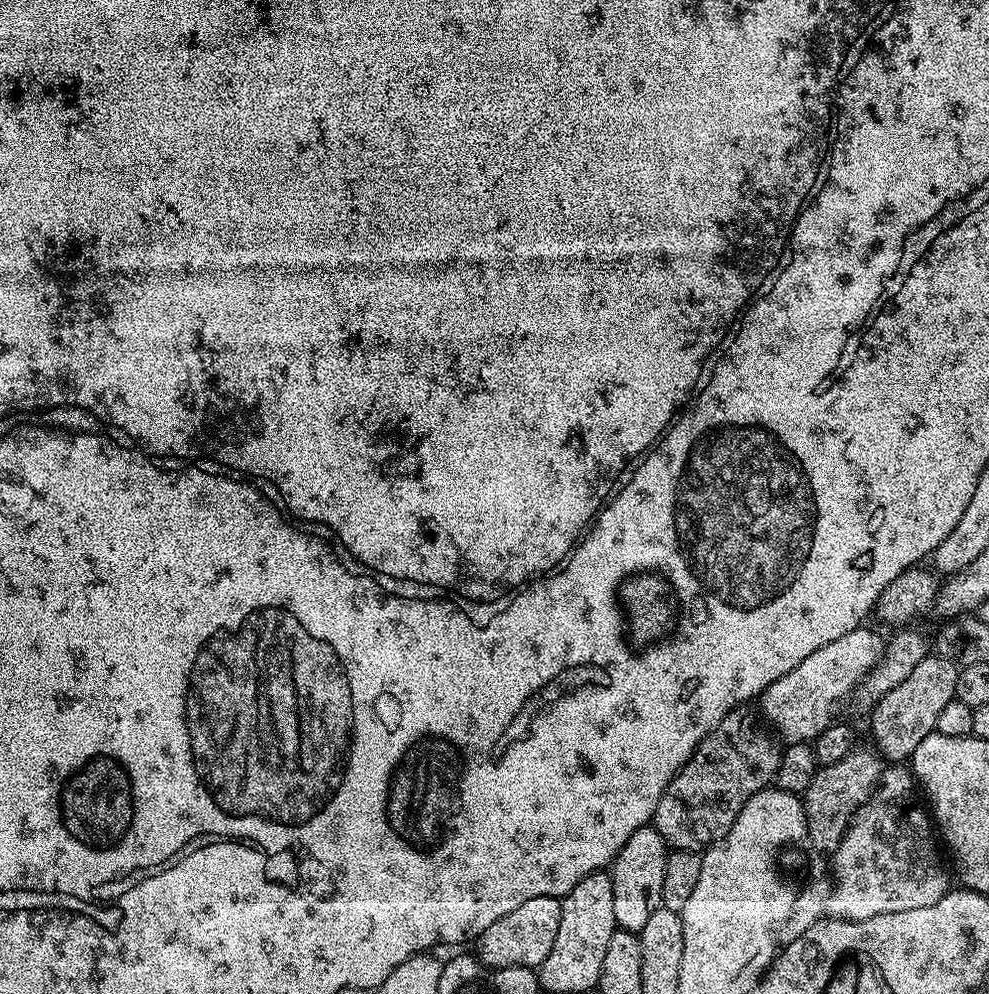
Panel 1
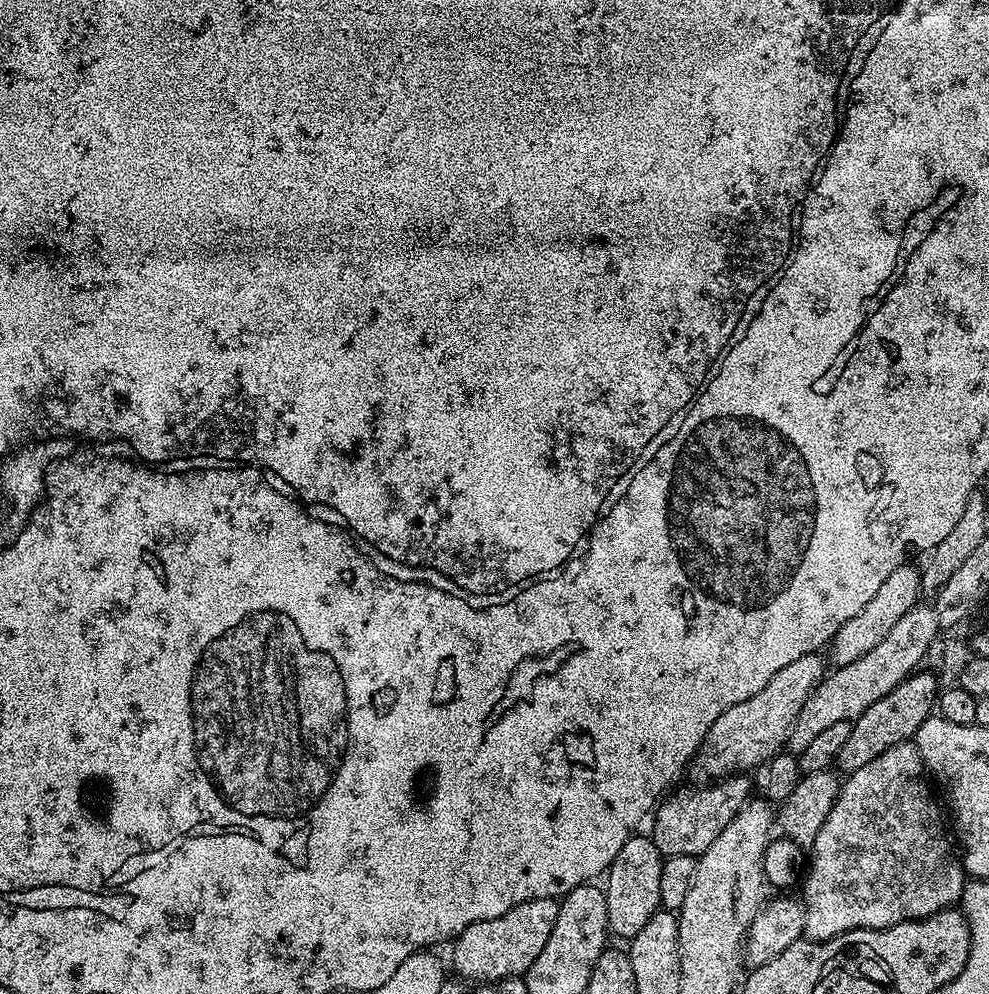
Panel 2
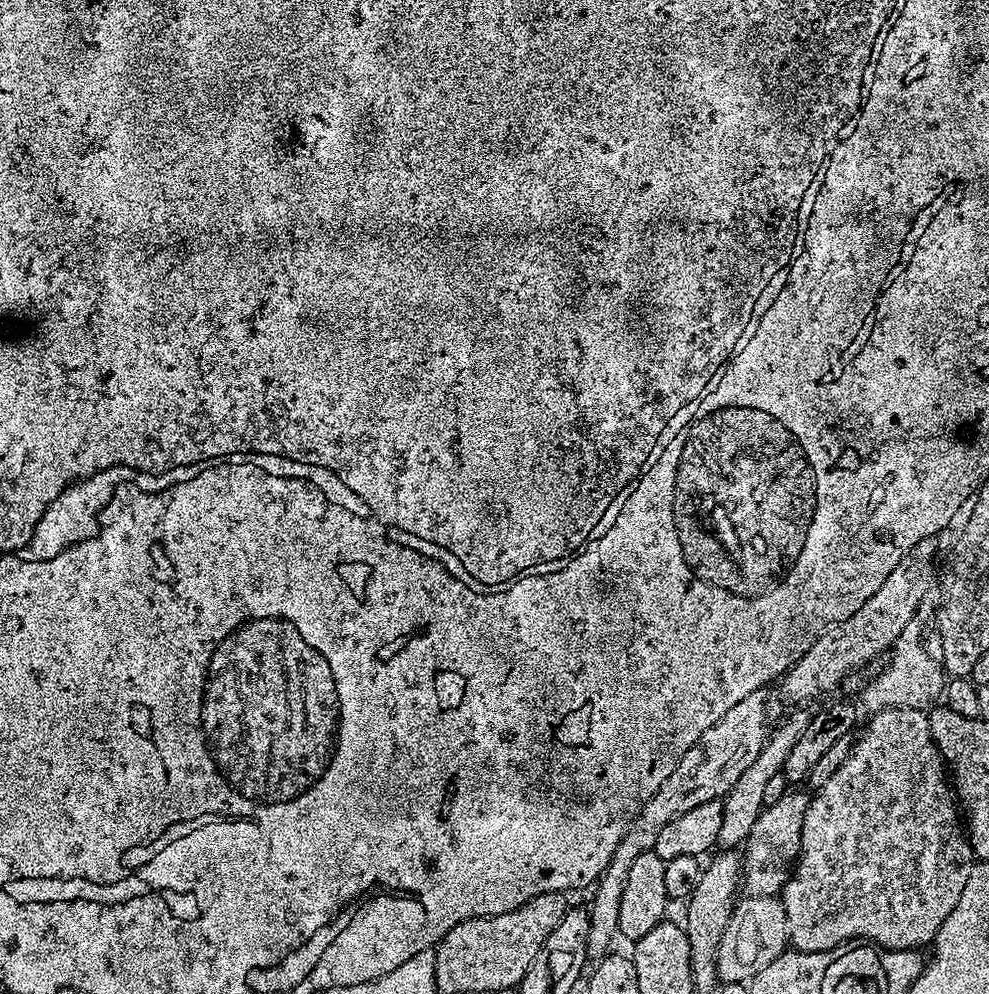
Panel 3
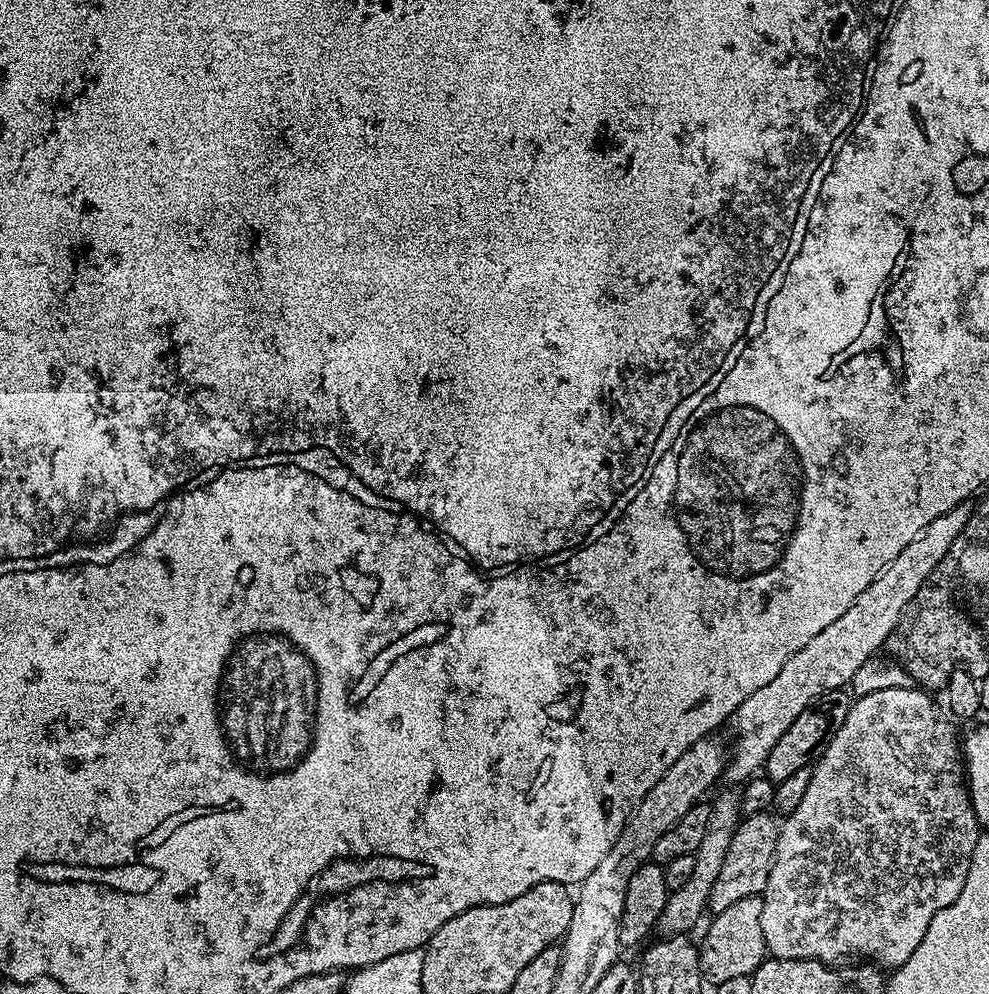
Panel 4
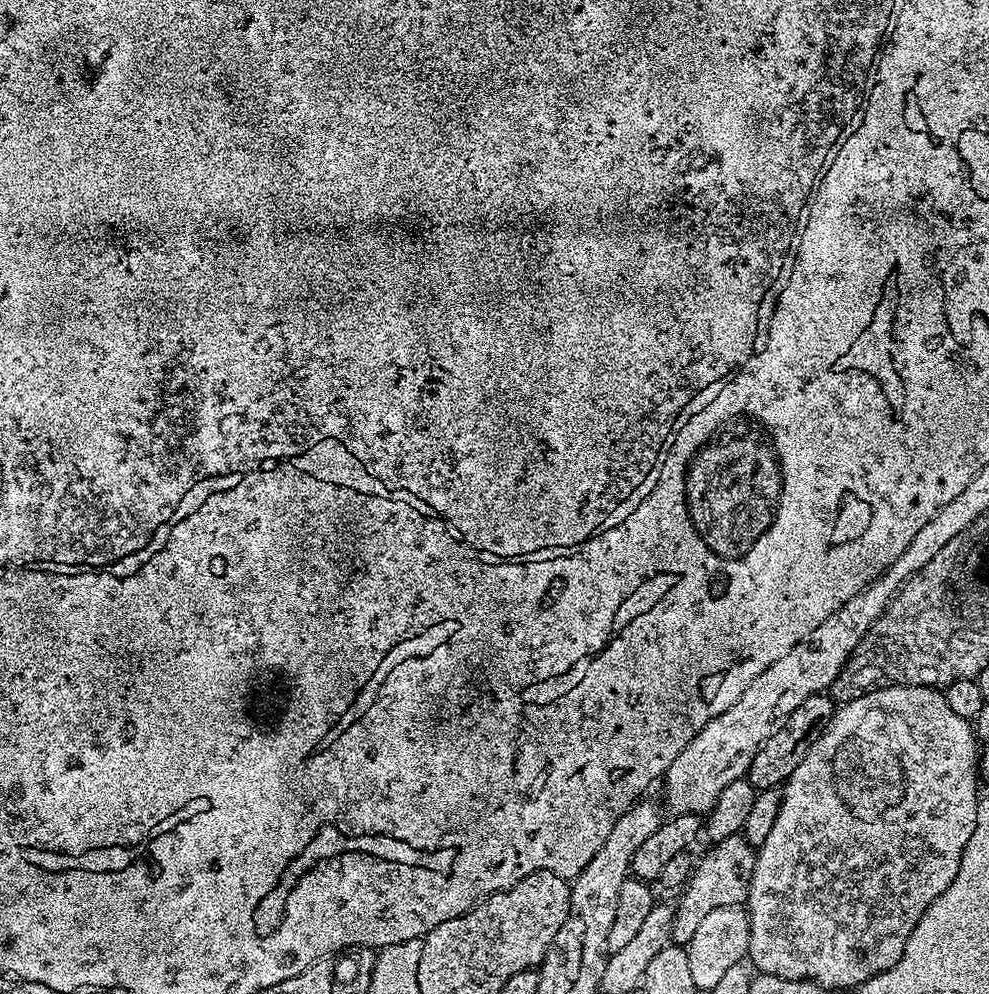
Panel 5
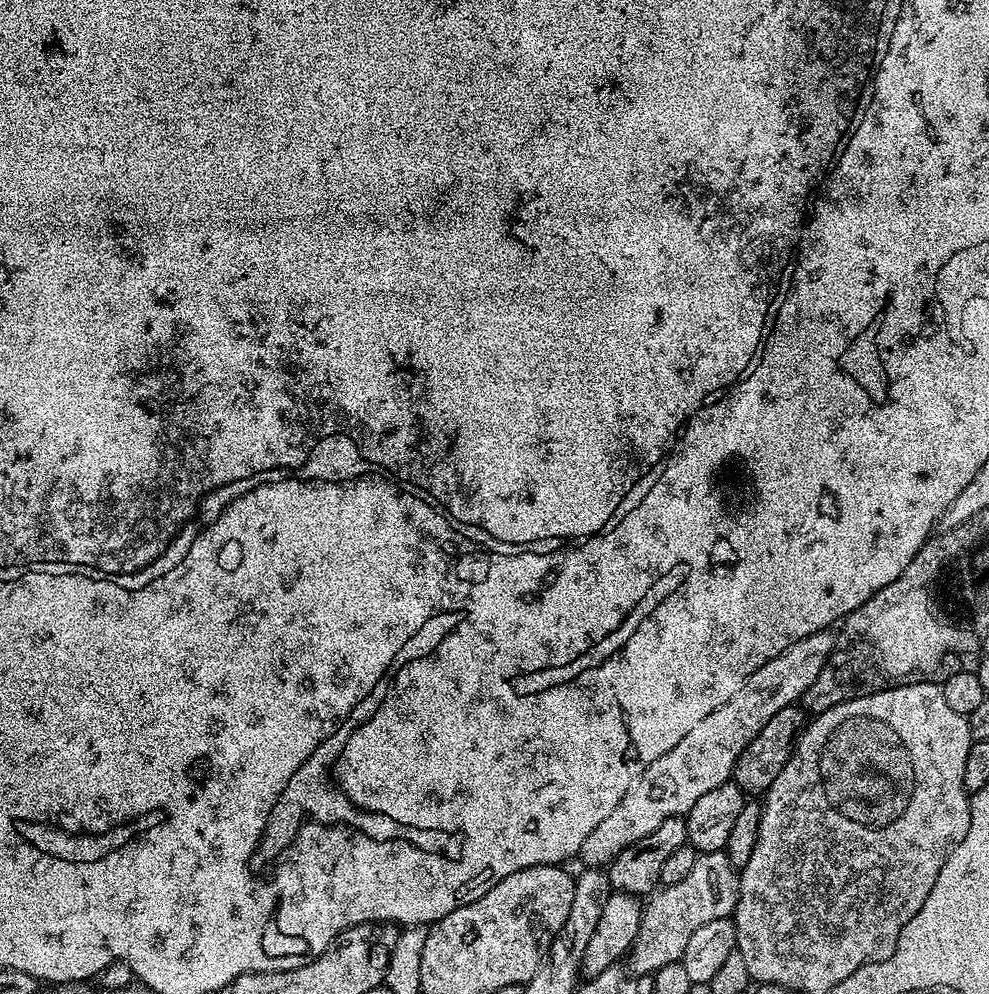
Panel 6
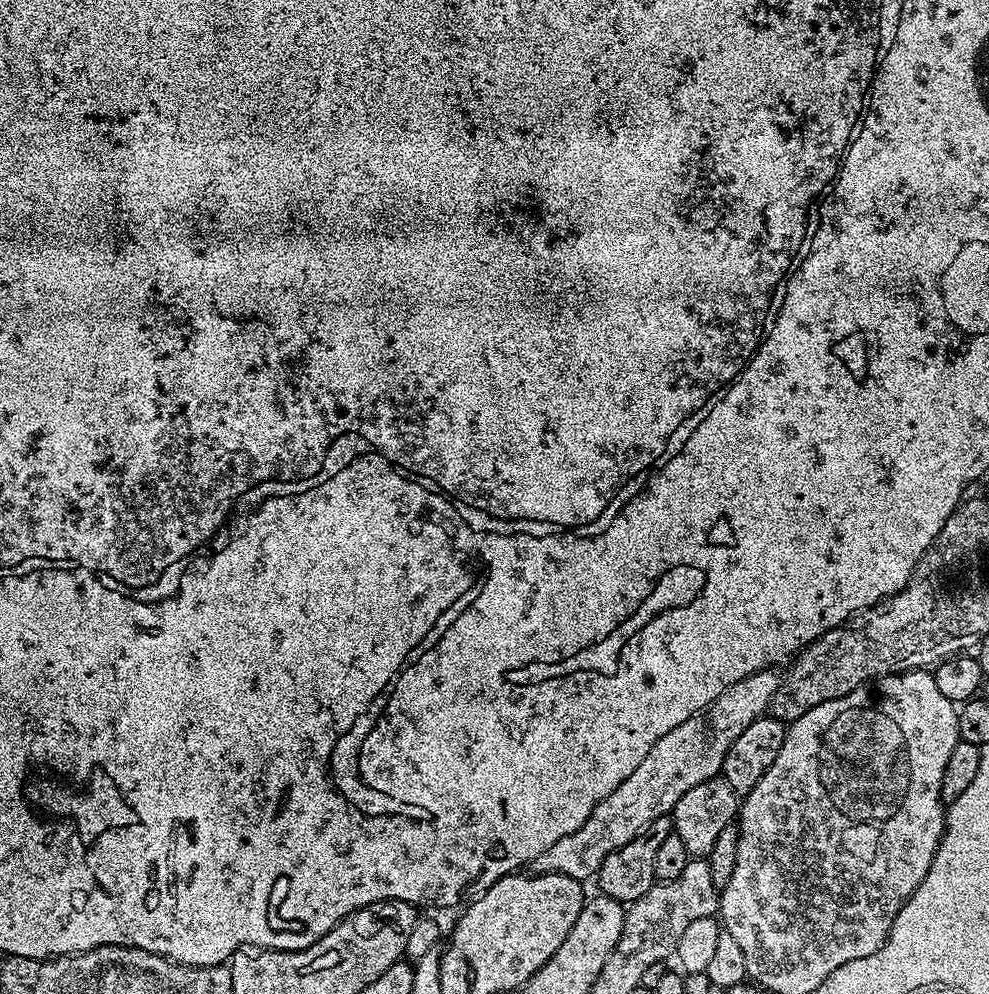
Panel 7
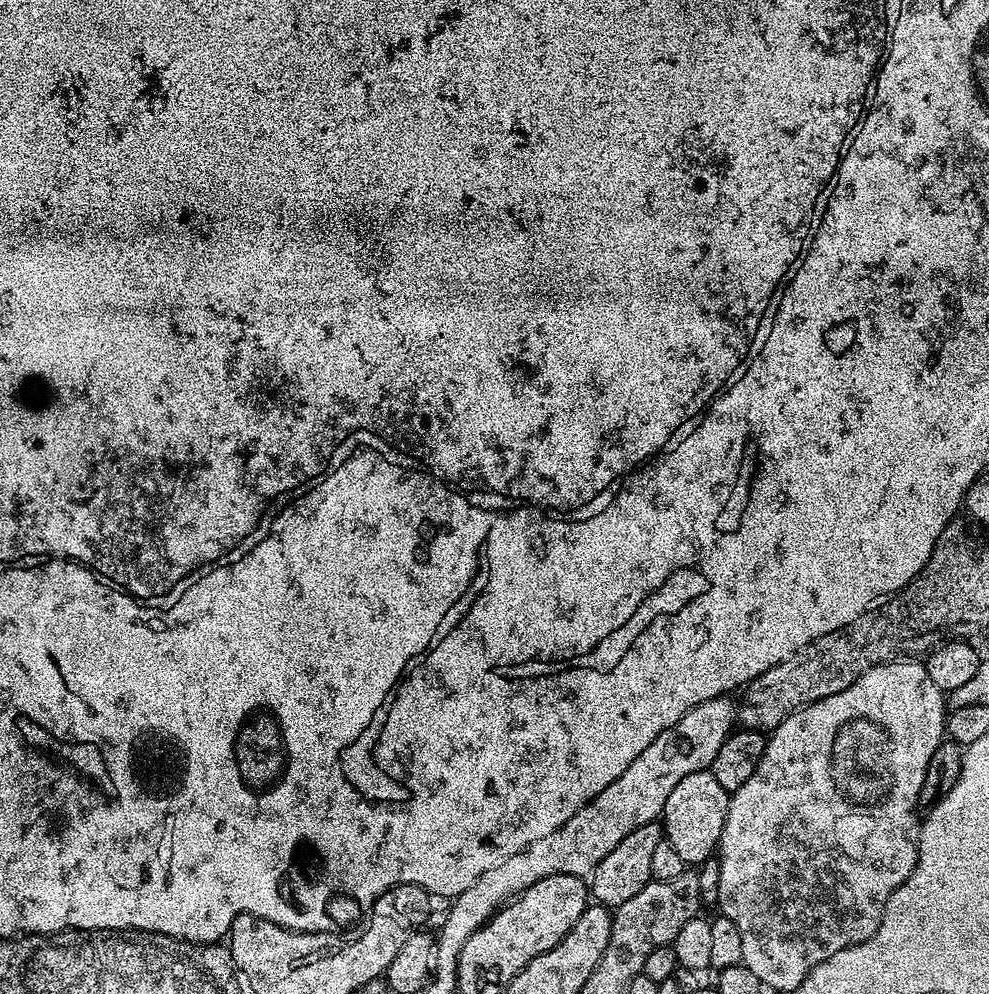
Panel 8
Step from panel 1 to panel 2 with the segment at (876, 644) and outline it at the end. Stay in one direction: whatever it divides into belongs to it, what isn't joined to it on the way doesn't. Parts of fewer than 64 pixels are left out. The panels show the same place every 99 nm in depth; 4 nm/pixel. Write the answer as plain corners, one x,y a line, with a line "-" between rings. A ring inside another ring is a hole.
816,654
803,656
798,658
798,662
790,662
790,666
782,666
782,670
778,670
778,674
774,674
774,678
770,678
770,682
766,682
766,686
758,690
754,698
746,698
746,702
738,702
738,706
730,706
724,711
714,722
714,726
710,726
704,743
700,745
700,750
694,757
694,764
697,764
708,778
748,774
751,773
751,768
759,769
767,765
768,761
787,745
788,735
798,718
799,711
826,675
824,664
818,657

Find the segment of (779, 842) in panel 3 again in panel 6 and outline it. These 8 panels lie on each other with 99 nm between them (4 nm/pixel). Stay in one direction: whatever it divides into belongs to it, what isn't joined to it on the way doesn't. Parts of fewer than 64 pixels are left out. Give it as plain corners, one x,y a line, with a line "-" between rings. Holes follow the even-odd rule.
699,853
690,874
682,882
665,884
647,897
640,913
638,934
626,957
631,975
654,974
662,966
683,961
686,942
690,942
694,930
706,922
729,919
735,913
739,893
738,872
730,866
728,853

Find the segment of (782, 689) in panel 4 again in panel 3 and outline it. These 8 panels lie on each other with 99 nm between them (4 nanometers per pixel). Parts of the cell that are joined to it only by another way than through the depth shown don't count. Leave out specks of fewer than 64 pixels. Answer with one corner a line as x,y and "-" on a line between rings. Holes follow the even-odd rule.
935,539
918,542
918,546
910,549
902,562
890,570
890,578
882,582
882,586
869,600
862,602
862,606
858,606
850,618
820,635
814,646
810,646
802,658
794,661
782,677
784,692
790,699
812,700
838,687
847,678
851,668
860,668
870,663
875,656
883,657
892,648
907,622
914,617
922,598
926,598
937,583
936,543

